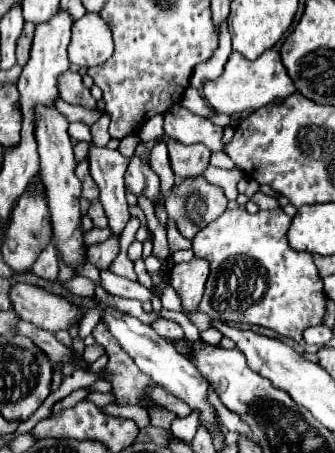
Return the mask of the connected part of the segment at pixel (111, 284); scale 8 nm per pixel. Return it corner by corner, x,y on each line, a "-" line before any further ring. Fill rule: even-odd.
111,271
100,272
101,285
103,288
113,295
123,298
137,299
140,302
149,302
152,304
154,311
162,311
162,303
160,298
152,297
149,289
127,278
115,275

